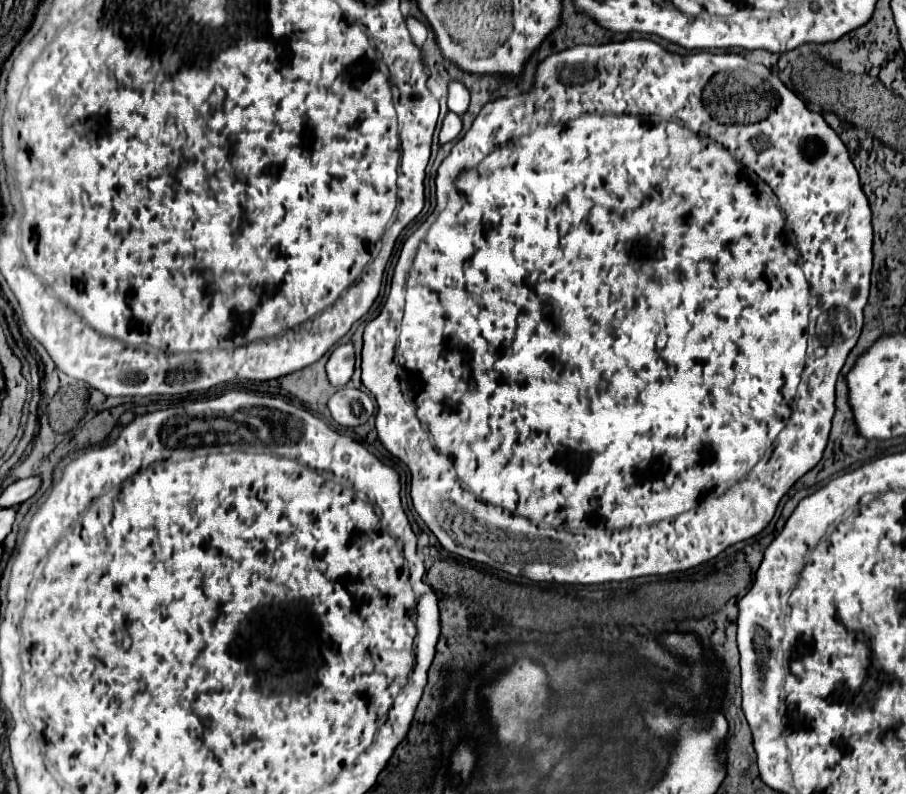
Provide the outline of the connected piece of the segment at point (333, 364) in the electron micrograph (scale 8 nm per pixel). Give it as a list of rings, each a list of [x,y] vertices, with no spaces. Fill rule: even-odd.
[[[345,343],[335,347],[327,361],[327,379],[333,387],[345,387],[355,371],[355,347],[353,343]]]

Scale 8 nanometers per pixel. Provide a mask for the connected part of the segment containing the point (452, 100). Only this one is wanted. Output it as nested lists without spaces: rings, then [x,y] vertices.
[[[451,81],[451,85],[449,85],[447,107],[449,107],[449,111],[457,113],[459,117],[461,117],[461,115],[467,111],[467,107],[469,107],[469,91],[467,91],[459,81]]]

